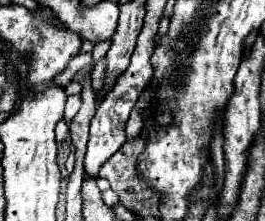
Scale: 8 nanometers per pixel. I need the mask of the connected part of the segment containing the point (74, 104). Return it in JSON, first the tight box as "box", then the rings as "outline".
{"box":[64,95,82,120],"outline":[[[70,95],[64,109],[64,119],[72,120],[78,113],[82,104],[81,95]]]}

